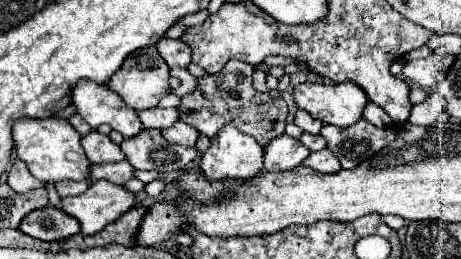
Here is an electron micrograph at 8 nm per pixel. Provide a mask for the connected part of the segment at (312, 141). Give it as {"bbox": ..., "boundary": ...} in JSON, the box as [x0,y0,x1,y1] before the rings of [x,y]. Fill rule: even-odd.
{"bbox":[300,133,326,151],"boundary":[[[302,133],[300,141],[302,141],[302,145],[304,145],[306,149],[310,149],[310,151],[320,151],[320,149],[324,149],[324,147],[326,147],[326,141],[324,141],[324,137],[320,137],[320,135]]]}

